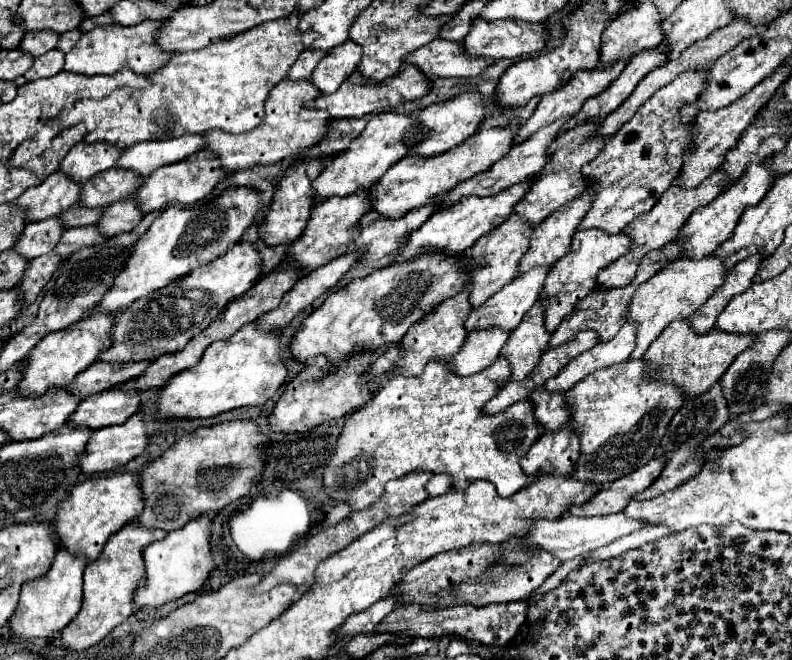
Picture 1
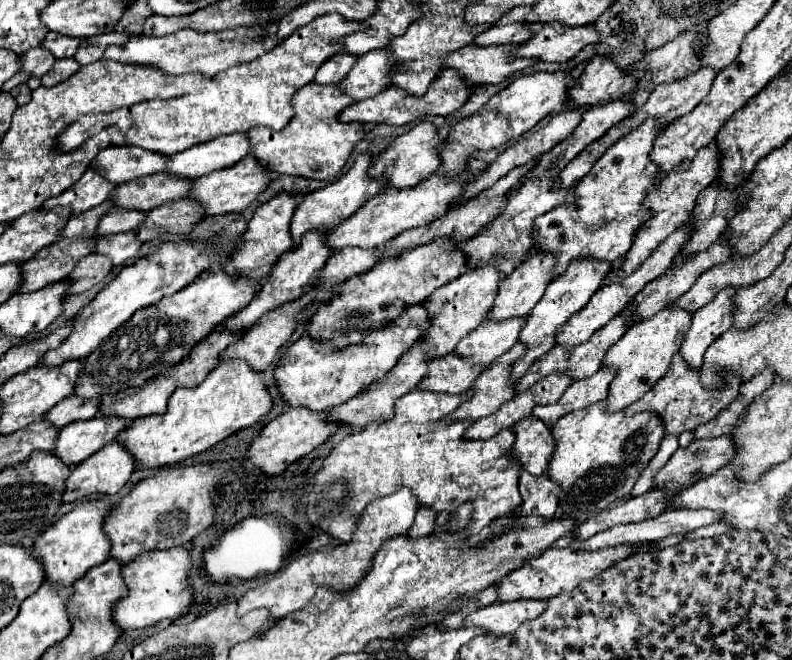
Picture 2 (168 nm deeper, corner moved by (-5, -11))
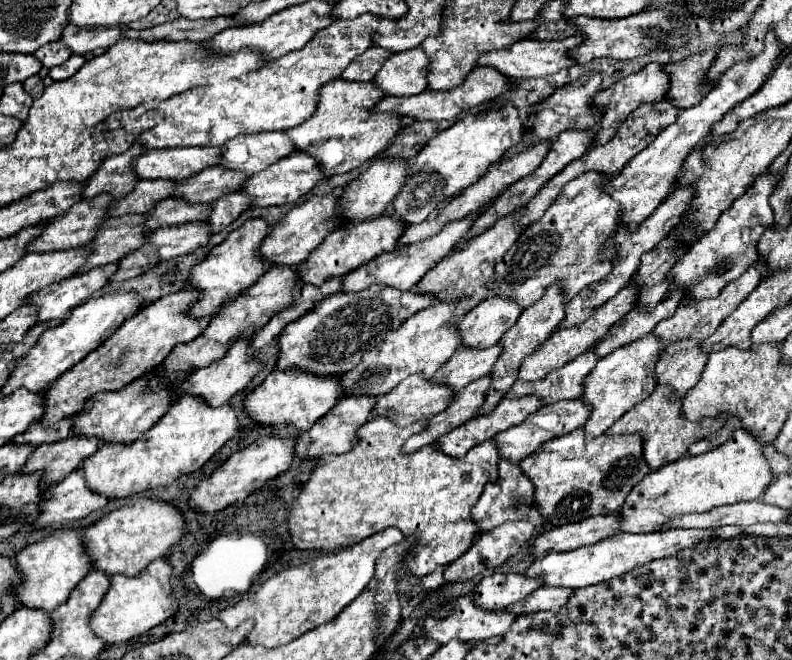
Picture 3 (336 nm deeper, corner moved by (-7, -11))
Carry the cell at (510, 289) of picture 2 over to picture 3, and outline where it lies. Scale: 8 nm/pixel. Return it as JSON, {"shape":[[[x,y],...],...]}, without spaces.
{"shape":[[[489,296],[471,312],[467,312],[459,324],[459,336],[463,348],[489,348],[499,342],[499,338],[509,330],[521,310],[513,300],[501,300],[499,296]]]}

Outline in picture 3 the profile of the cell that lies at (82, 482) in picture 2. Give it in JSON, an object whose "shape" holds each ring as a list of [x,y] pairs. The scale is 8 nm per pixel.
{"shape":[[[81,468],[71,472],[63,482],[47,488],[47,496],[43,494],[39,504],[39,518],[33,524],[35,530],[49,528],[61,522],[73,522],[87,518],[91,512],[103,508],[109,500],[105,496],[97,496],[89,492],[83,482]]]}

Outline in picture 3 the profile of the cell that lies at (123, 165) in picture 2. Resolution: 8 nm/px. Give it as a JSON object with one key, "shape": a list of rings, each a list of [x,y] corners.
{"shape":[[[165,148],[151,150],[137,158],[135,172],[141,178],[155,180],[183,180],[189,178],[209,166],[217,166],[221,162],[221,148]]]}

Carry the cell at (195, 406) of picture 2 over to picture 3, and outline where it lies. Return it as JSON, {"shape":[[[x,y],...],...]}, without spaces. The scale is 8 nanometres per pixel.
{"shape":[[[181,396],[133,446],[99,444],[97,452],[81,462],[85,484],[91,492],[109,500],[129,498],[147,490],[171,486],[179,476],[199,470],[229,438],[239,432],[237,416],[229,404],[209,408],[191,396]]]}

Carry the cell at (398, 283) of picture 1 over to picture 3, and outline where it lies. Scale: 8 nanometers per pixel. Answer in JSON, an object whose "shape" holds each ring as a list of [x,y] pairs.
{"shape":[[[273,370],[253,392],[249,392],[243,400],[243,412],[259,426],[273,426],[273,428],[287,428],[295,426],[297,430],[311,428],[333,404],[337,404],[341,396],[339,390],[339,376],[313,376],[301,370],[287,370],[279,372]]]}

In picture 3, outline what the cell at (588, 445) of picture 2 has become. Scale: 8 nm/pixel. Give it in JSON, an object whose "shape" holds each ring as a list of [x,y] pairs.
{"shape":[[[583,428],[543,444],[533,456],[529,456],[529,460],[523,460],[519,466],[535,486],[533,506],[551,526],[565,526],[589,516],[617,512],[631,488],[651,472],[643,458],[641,436],[603,434],[591,442],[585,442]]]}

